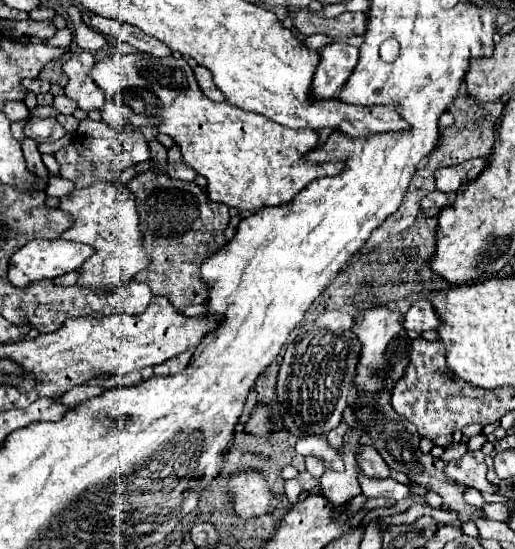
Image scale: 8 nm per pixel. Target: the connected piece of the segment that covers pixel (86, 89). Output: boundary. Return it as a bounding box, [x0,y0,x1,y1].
[64,52,104,112]

